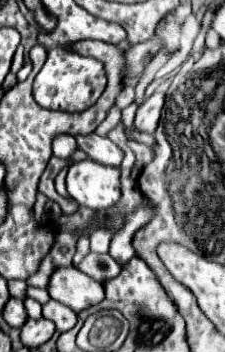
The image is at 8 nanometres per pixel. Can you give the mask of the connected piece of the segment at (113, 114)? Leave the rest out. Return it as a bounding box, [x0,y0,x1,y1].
[96,105,122,135]

